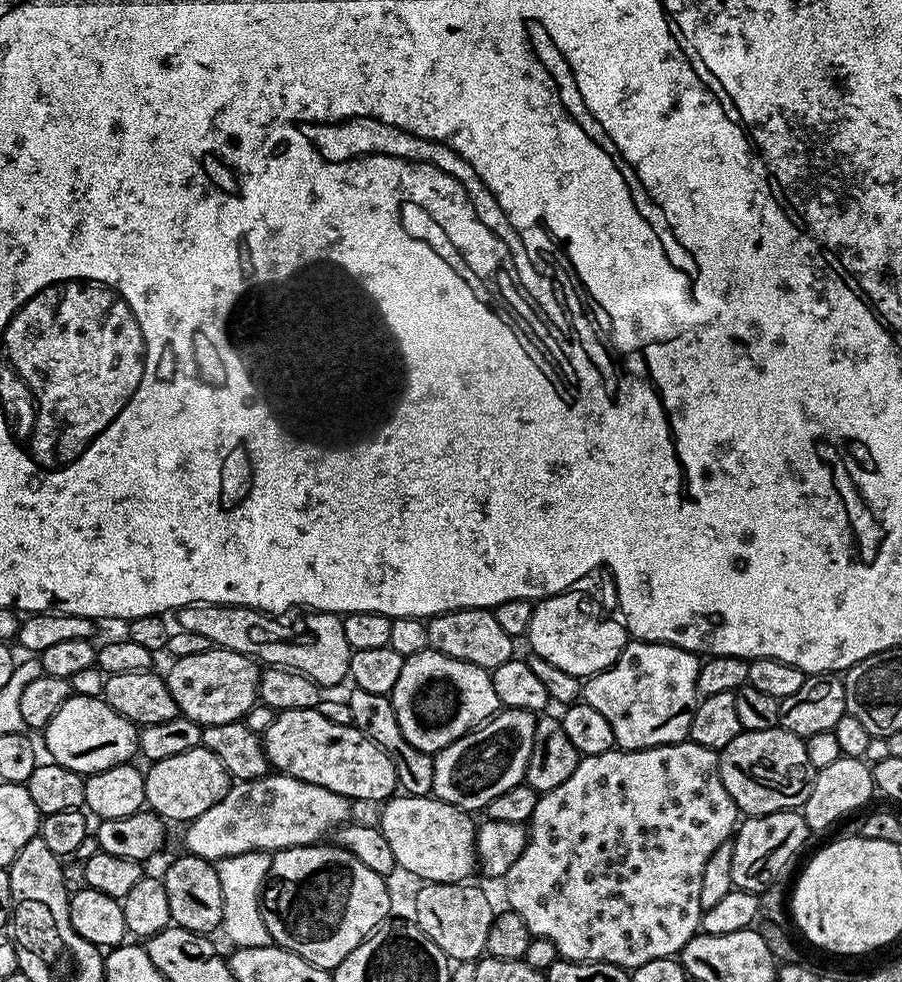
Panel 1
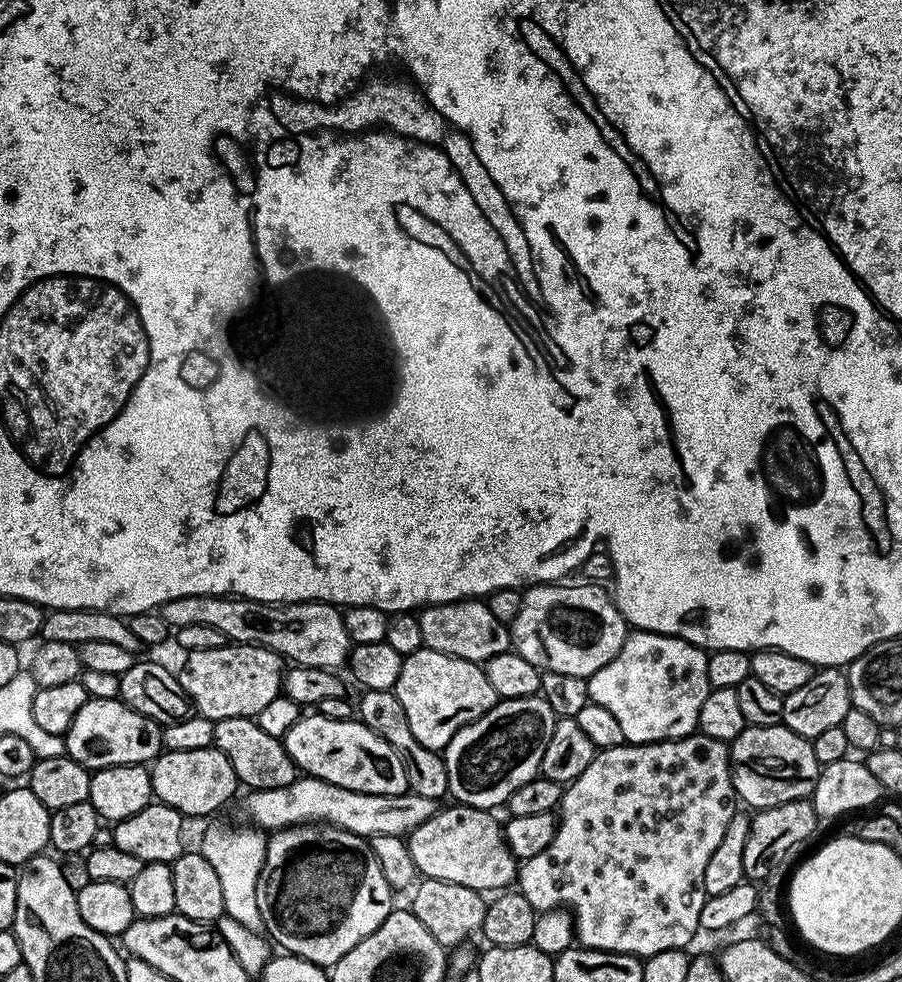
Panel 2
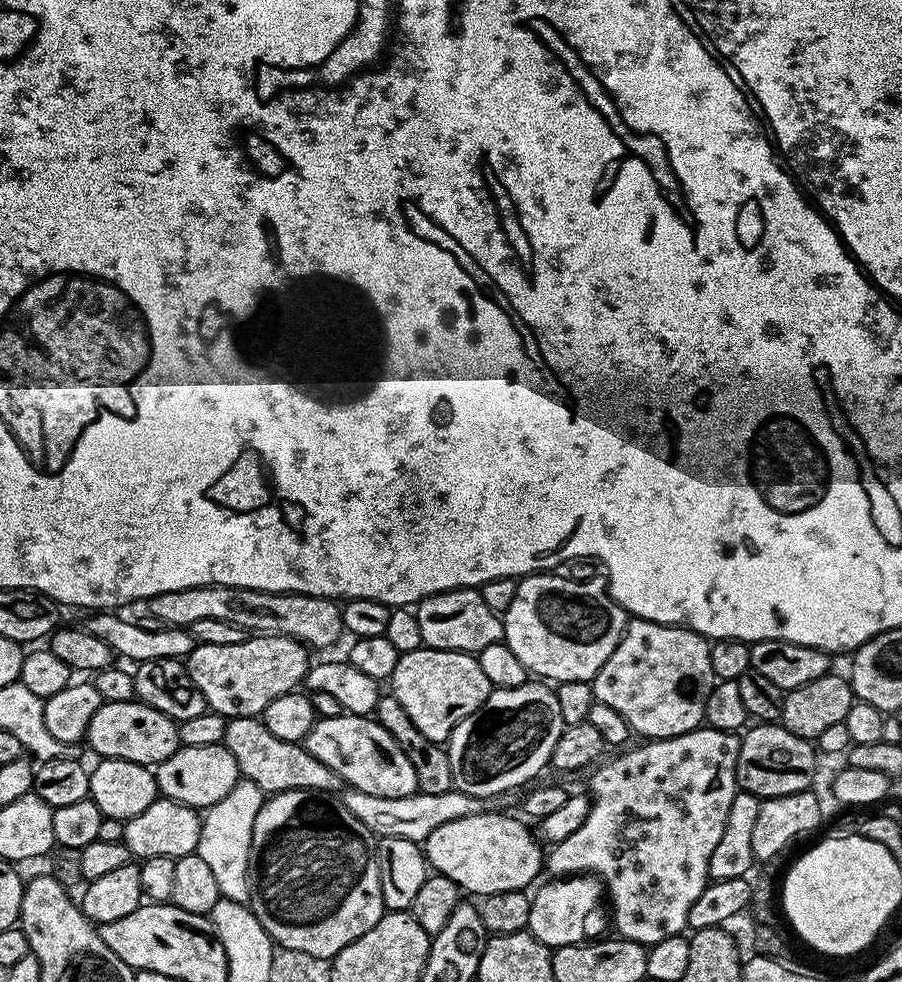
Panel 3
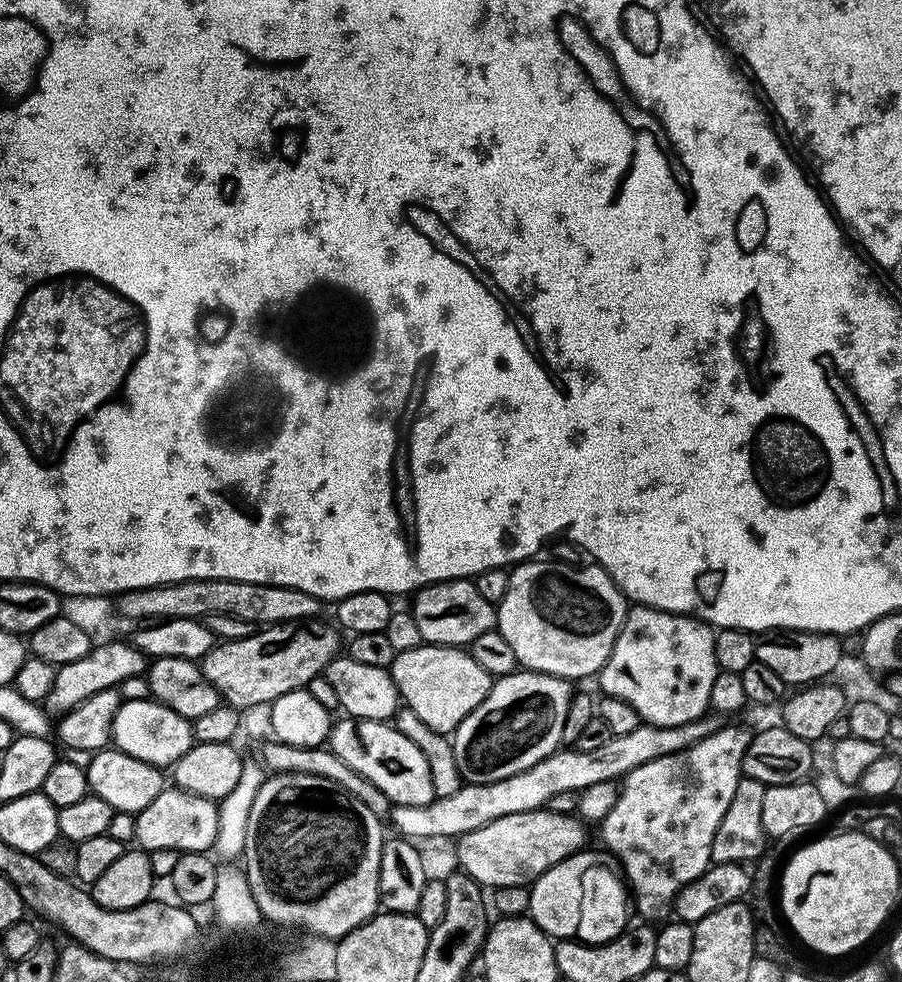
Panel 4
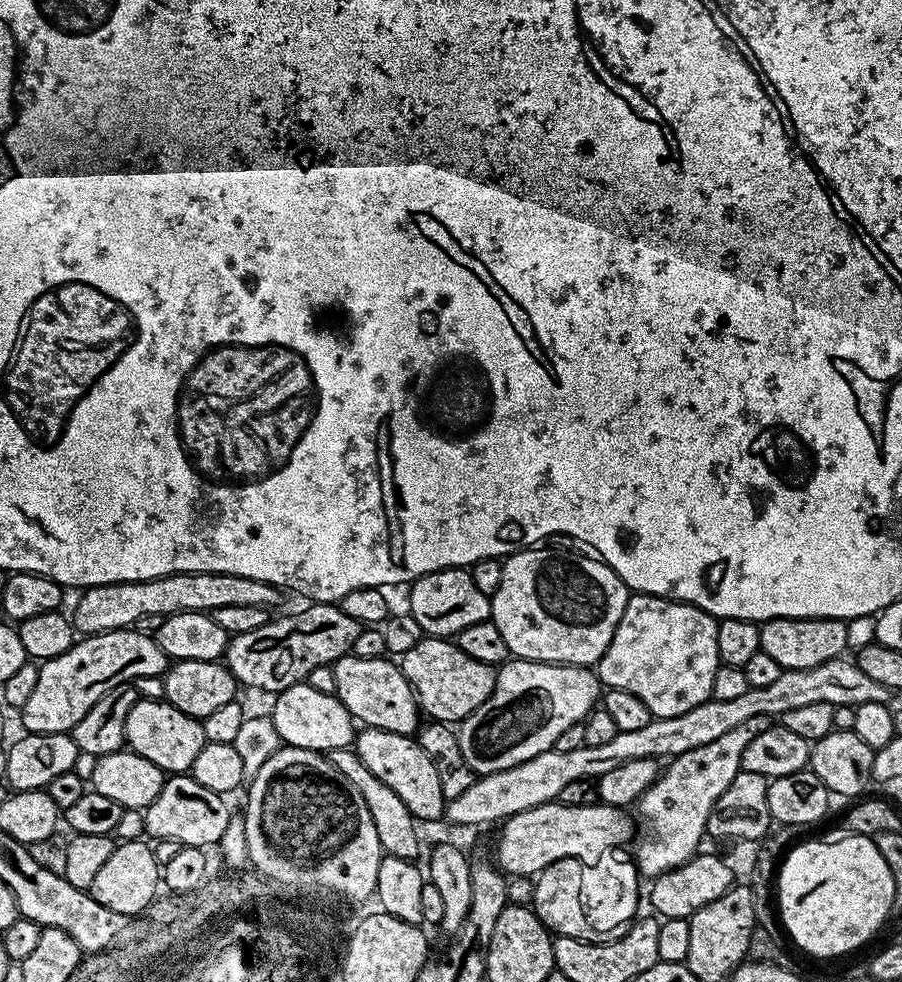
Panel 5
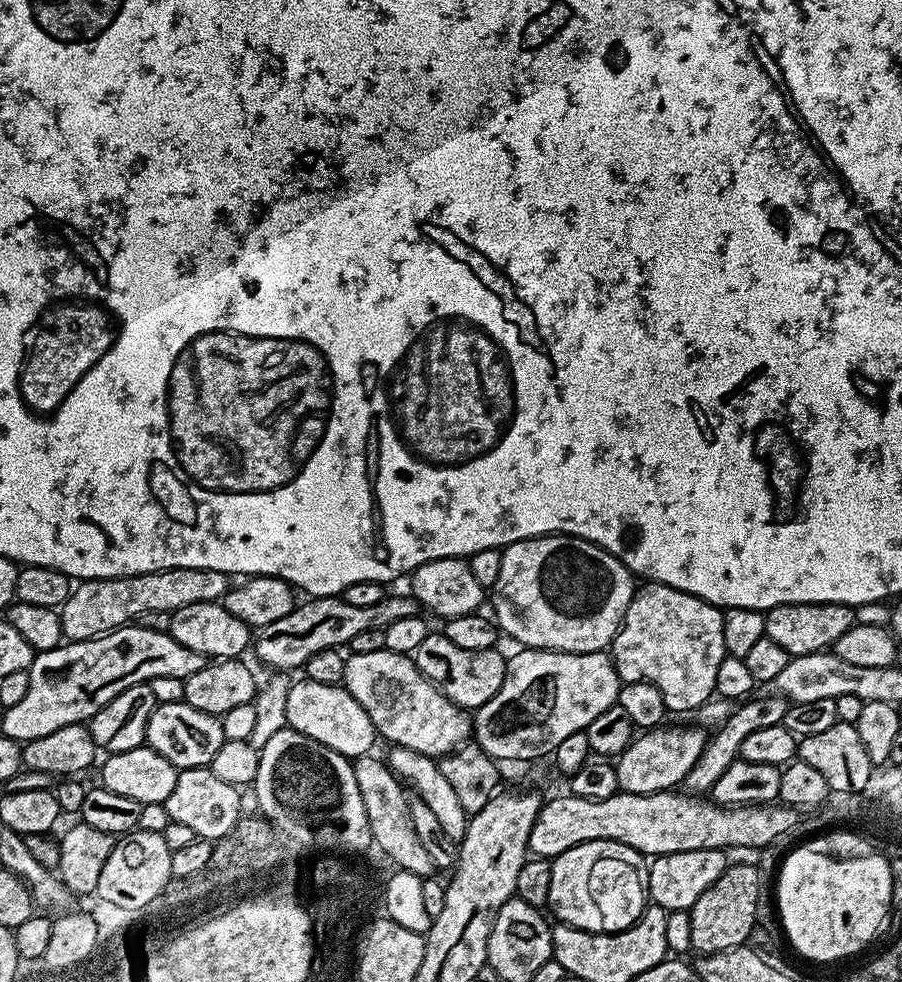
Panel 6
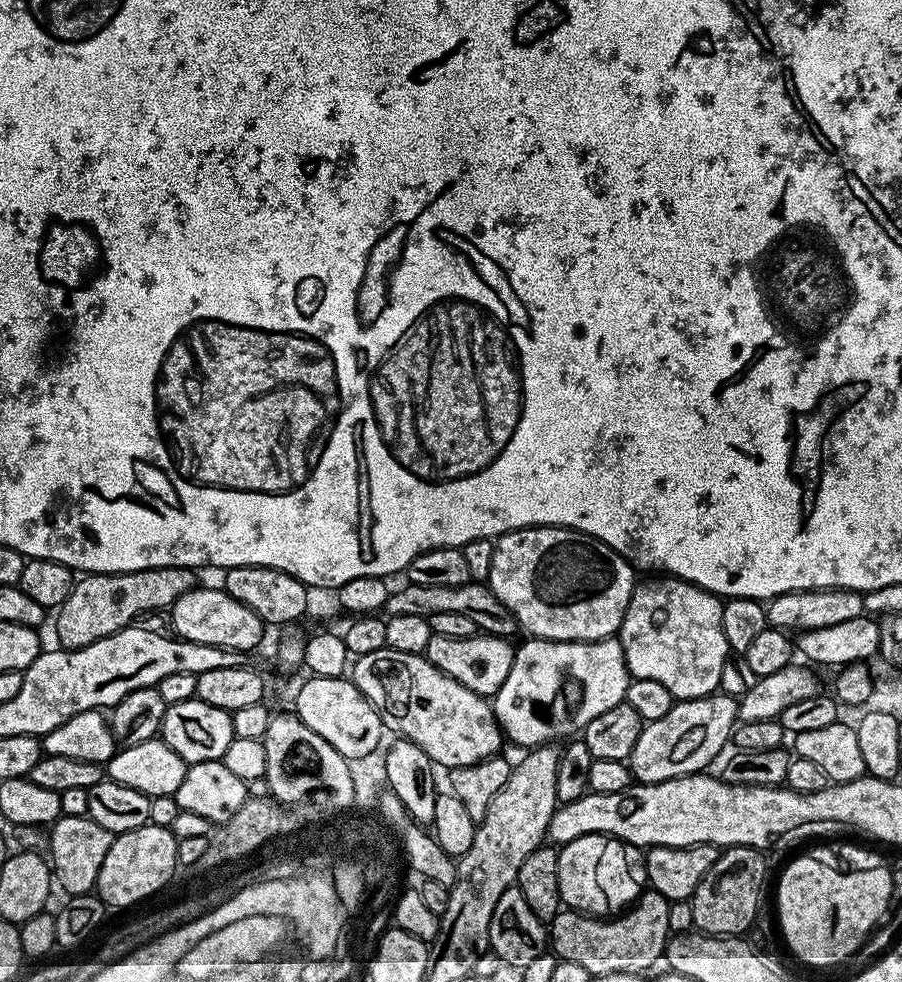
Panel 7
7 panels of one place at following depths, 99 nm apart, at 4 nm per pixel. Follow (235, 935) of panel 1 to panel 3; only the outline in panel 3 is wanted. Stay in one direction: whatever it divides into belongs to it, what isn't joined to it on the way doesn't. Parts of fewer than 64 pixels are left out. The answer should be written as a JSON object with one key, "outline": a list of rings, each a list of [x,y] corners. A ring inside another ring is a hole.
{"outline":[[[241,779],[222,798],[222,802],[214,802],[203,813],[200,821],[200,837],[195,855],[202,858],[210,866],[214,878],[218,882],[218,890],[225,900],[233,900],[239,904],[248,904],[248,867],[252,861],[252,835],[254,834],[254,818],[258,818],[258,810],[262,810],[266,799],[265,792],[254,782]]]}

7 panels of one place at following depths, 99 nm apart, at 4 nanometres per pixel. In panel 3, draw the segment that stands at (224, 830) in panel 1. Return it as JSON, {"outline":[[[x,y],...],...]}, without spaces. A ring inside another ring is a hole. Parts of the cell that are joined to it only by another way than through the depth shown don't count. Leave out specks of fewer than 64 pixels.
{"outline":[[[348,790],[343,793],[342,799],[344,805],[354,814],[354,818],[363,822],[377,837],[406,838],[417,842],[427,840],[430,834],[434,834],[434,830],[438,830],[438,826],[454,822],[454,818],[466,818],[470,814],[489,811],[490,808],[487,799],[455,790],[442,794],[426,794],[418,790],[406,798],[382,798],[374,794]]]}

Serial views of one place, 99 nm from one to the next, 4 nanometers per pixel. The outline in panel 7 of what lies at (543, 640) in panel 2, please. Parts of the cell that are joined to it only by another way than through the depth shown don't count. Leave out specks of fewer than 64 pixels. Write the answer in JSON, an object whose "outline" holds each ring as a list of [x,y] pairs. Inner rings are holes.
{"outline":[[[541,526],[539,528],[515,528],[495,541],[494,562],[490,562],[490,574],[486,581],[502,606],[514,614],[517,625],[524,628],[529,637],[538,640],[589,641],[615,637],[626,614],[626,606],[632,597],[633,565],[602,542],[597,536],[587,536],[573,528]]]}

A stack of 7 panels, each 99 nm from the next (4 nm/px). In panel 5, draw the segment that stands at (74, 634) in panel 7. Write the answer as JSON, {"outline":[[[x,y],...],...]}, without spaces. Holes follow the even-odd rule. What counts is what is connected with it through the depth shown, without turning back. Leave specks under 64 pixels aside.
{"outline":[[[175,572],[160,580],[139,580],[133,584],[103,584],[89,588],[80,600],[80,624],[88,634],[114,628],[131,628],[143,616],[167,618],[174,612],[215,613],[217,608],[263,608],[271,610],[280,600],[281,589],[261,580],[227,576],[221,572]]]}

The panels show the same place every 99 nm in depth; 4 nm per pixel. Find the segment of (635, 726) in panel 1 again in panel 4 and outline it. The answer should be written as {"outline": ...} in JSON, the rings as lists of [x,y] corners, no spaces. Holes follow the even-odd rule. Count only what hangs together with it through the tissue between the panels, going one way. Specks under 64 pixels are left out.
{"outline":[[[629,607],[608,661],[600,667],[599,691],[632,706],[646,724],[682,726],[694,722],[710,708],[710,686],[718,673],[715,641],[713,625],[694,616]]]}

